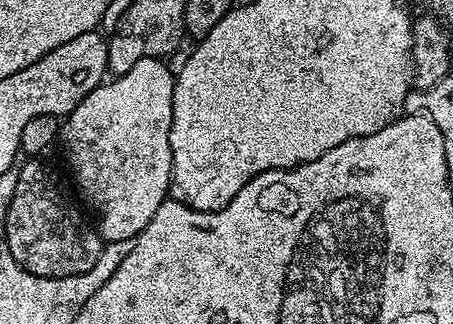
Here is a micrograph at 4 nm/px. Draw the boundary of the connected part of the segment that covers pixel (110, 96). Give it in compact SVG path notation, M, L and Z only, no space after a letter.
M143 58L143 62L135 62L135 66L131 66L131 70L127 70L127 74L106 79L98 88L91 90L91 94L87 94L87 98L83 98L83 102L79 102L79 106L75 106L75 110L64 117L63 127L60 129L59 136L63 144L65 140L65 156L69 159L69 168L73 171L73 180L77 183L77 188L81 191L82 198L89 203L91 211L97 212L95 227L97 235L101 237L102 241L136 241L138 234L147 226L147 222L151 222L151 218L155 218L155 210L159 210L161 203L167 199L167 193L170 191L173 179L173 159L171 158L169 135L171 134L171 122L173 121L174 79L175 75L168 69L164 59Z

